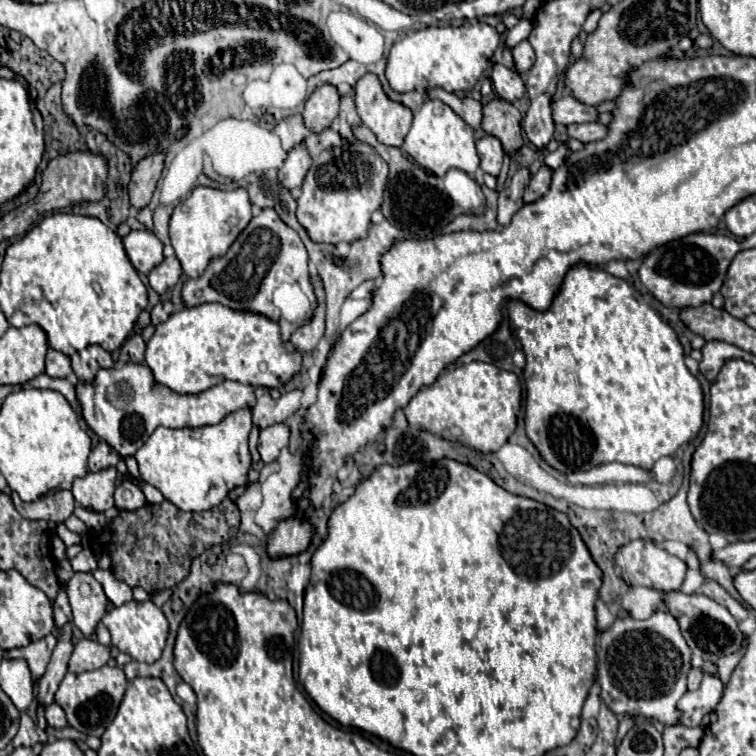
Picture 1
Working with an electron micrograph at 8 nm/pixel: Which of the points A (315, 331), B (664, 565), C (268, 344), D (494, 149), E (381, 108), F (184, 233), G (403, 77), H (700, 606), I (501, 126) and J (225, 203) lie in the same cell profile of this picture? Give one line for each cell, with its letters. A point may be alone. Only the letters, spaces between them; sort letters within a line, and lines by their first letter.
A
B
C
D
E
F J
G
H
I

